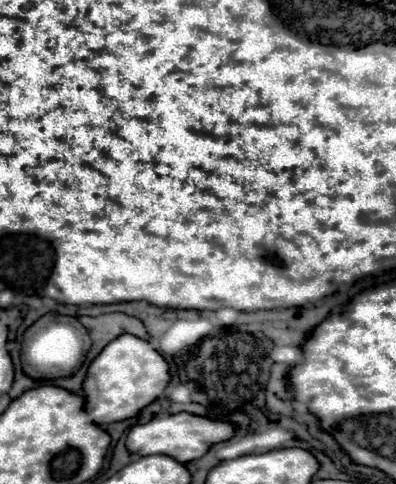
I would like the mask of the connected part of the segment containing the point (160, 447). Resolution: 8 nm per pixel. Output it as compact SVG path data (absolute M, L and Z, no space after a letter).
M162 413L144 425L134 425L126 437L126 447L128 447L130 455L134 455L134 457L168 455L180 463L188 463L192 459L202 457L214 443L230 439L232 433L234 433L234 427L230 423L212 421L212 419L196 417L190 413L176 413L176 415Z

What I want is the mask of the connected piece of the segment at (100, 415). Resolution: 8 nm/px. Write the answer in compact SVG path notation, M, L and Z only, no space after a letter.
M132 335L118 337L116 341L110 341L88 367L82 383L84 411L96 425L108 425L136 417L140 409L150 405L164 391L168 381L168 363L156 349Z

